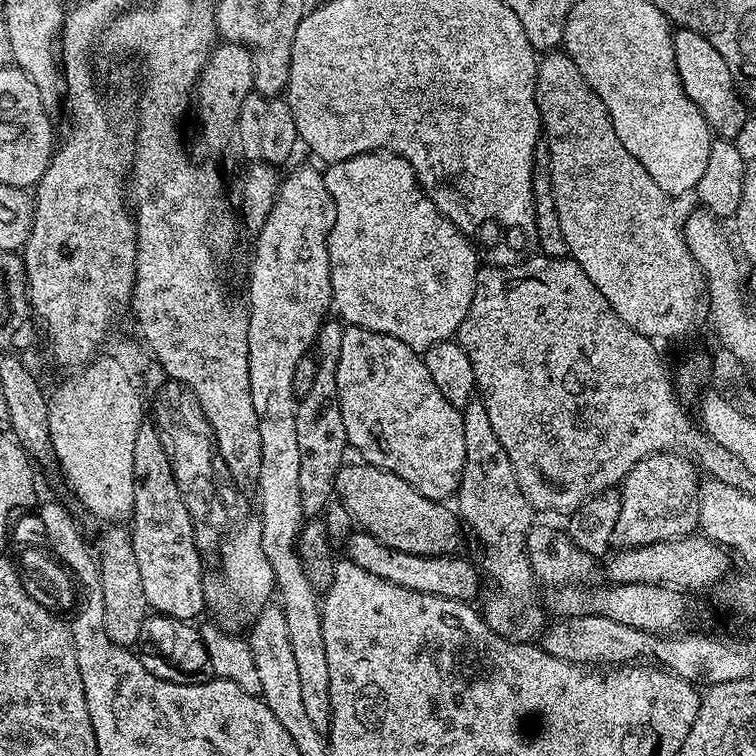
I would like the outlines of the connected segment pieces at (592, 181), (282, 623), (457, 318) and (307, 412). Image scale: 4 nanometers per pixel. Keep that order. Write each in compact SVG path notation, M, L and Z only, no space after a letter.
M545 51L539 57L536 65L536 105L542 121L542 140L550 154L550 178L554 190L554 206L558 206L558 222L562 225L562 235L566 237L568 256L575 260L578 266L582 266L582 270L586 270L586 278L590 278L590 282L594 282L594 286L602 290L602 298L610 302L614 314L618 314L618 318L622 318L622 322L626 322L630 330L638 330L638 334L648 336L654 342L676 340L679 336L686 335L696 324L696 311L699 308L701 311L702 308L702 277L696 259L692 257L684 241L682 220L681 217L676 217L676 208L672 205L675 204L673 197L666 195L662 186L658 186L658 182L654 182L654 178L646 174L646 166L642 166L642 162L638 162L638 158L634 158L634 154L630 154L630 150L622 146L622 138L614 134L614 126L610 122L610 114L602 98L598 98L598 94L589 86L586 78L582 78L582 70L574 66L567 52Z
M268 602L255 613L256 621L246 633L250 650L254 654L254 666L258 666L259 695L290 736L297 748L298 726L304 724L306 709L302 707L302 685L298 679L298 666L294 663L294 650L290 650L290 630L286 630L286 618L279 603Z
M364 152L361 156L346 158L337 164L329 164L323 169L324 185L332 199L332 205L336 211L332 215L332 225L328 231L328 257L330 258L330 286L332 287L332 308L335 315L339 317L345 325L354 328L365 328L374 330L382 334L390 334L390 338L398 338L398 342L406 342L418 353L425 353L428 348L436 343L451 341L459 330L460 324L466 318L470 310L470 302L474 298L476 289L476 273L478 263L478 252L471 240L456 227L454 222L450 222L434 206L434 202L427 196L420 183L416 181L414 170L406 158L402 158L393 152Z
M336 318L325 319L319 328L314 345L314 383L304 396L299 397L296 405L294 430L297 431L299 452L298 488L302 510L308 518L317 517L327 509L334 494L335 476L343 466L344 452L348 450L337 386L338 360L341 358L344 330L345 325Z

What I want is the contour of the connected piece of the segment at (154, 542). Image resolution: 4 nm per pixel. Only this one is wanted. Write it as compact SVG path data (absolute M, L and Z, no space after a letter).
M152 422L141 423L138 435L134 438L134 506L130 513L130 531L132 534L132 545L134 546L134 562L138 562L138 575L142 578L142 594L146 596L146 602L149 609L153 613L169 616L170 618L178 618L179 620L187 620L189 622L195 621L196 615L203 610L202 604L206 596L206 582L200 578L200 558L202 558L202 552L196 548L195 534L192 529L190 517L186 512L185 506L182 504L182 498L179 497L178 486L175 482L175 473L171 470L170 461L166 458L166 452L162 448L162 444L159 441L156 428Z

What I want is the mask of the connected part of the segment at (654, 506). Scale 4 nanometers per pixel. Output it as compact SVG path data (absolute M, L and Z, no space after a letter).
M655 452L639 460L634 470L625 474L618 488L620 509L618 510L618 522L614 526L612 544L617 549L637 548L638 546L650 546L654 542L680 540L684 536L693 535L700 526L698 494L701 483L702 476L696 465L688 457L680 456L677 452Z

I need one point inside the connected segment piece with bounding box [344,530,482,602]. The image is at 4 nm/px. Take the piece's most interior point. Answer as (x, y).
(450, 576)

